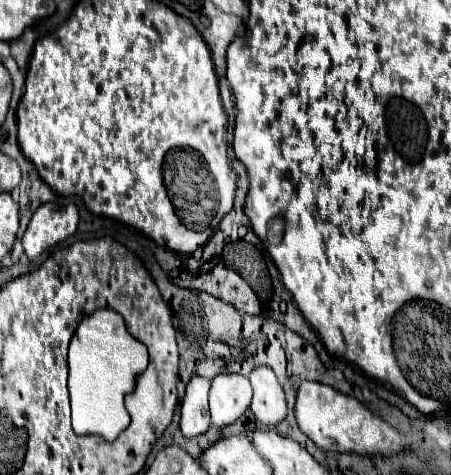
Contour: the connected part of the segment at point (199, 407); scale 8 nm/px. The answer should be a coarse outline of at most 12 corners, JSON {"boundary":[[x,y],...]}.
{"boundary":[[193,376],[181,402],[185,438],[205,434],[209,380]]}

